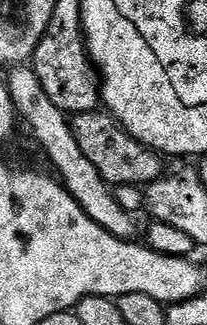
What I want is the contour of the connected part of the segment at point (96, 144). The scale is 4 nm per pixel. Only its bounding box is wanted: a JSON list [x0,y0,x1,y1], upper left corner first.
[71,109,166,189]

